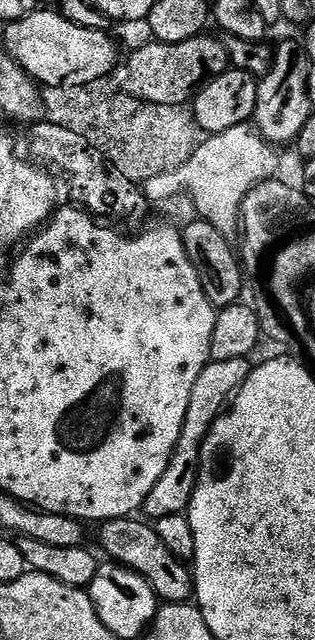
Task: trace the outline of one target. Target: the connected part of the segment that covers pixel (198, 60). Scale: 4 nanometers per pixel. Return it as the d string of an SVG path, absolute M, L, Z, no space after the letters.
M200 36L181 44L165 44L154 40L148 46L139 46L131 55L122 59L113 75L118 89L142 102L183 106L194 99L197 91L218 74L229 68L227 50L218 37Z

